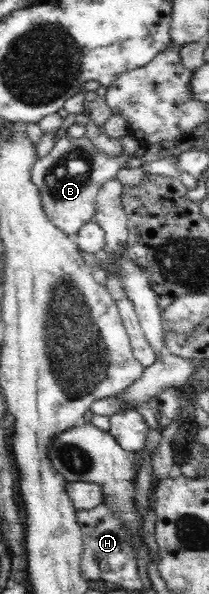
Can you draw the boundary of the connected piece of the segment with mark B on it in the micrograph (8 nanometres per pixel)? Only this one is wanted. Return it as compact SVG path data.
M66 133L59 136L48 156L38 158L30 178L41 195L41 206L49 220L67 237L74 238L94 218L96 196L101 185L116 177L127 167L131 158L126 151L125 154L112 158L100 152L89 138L70 138Z

